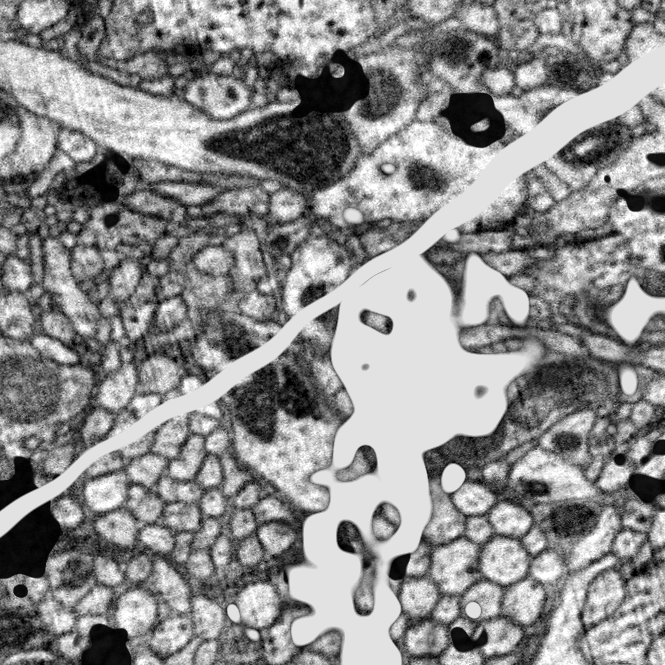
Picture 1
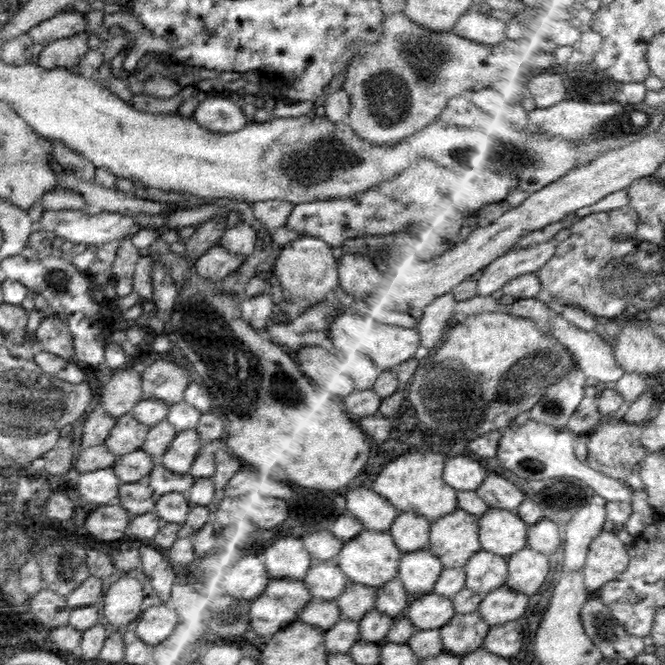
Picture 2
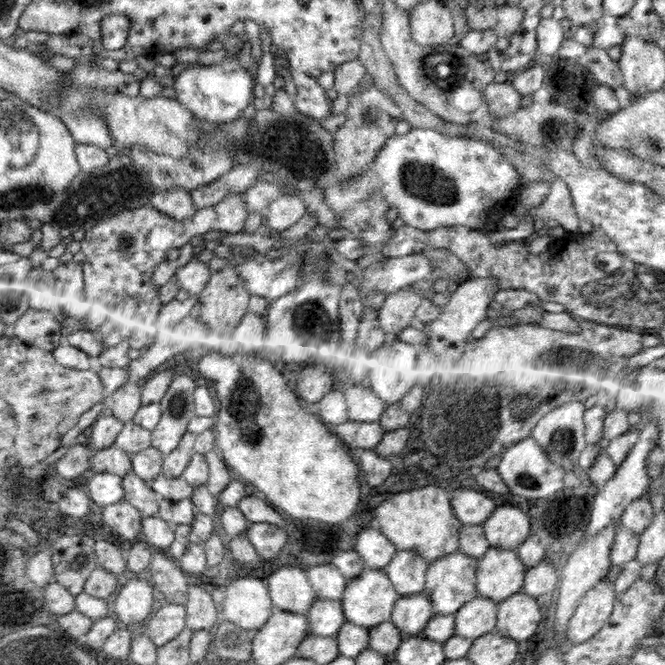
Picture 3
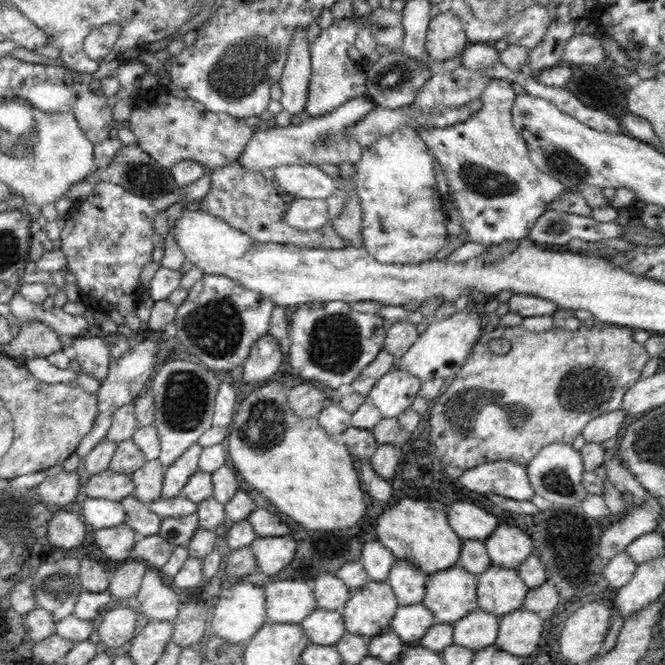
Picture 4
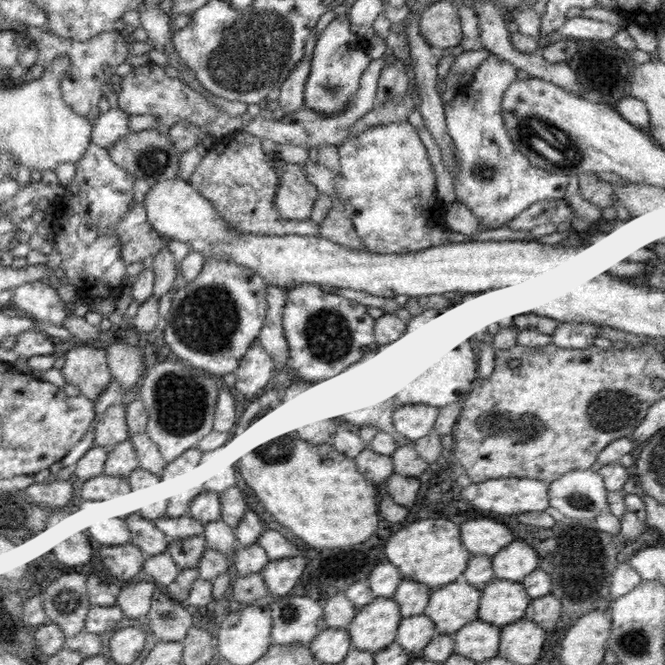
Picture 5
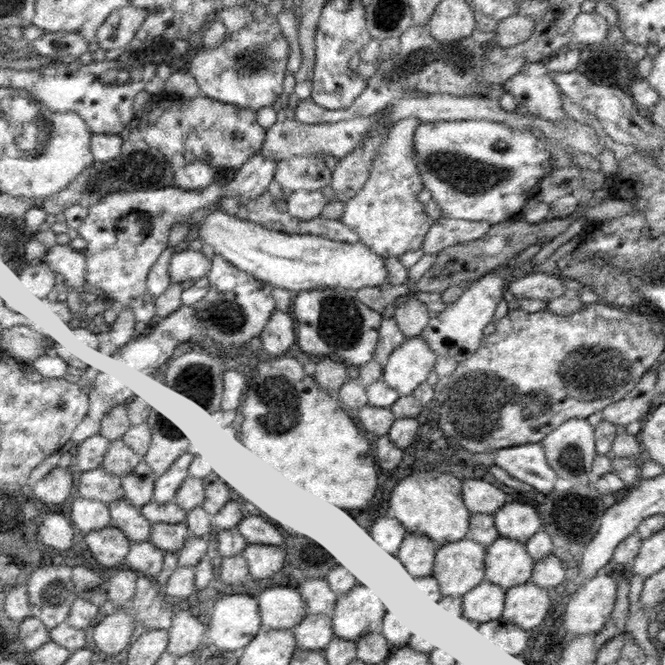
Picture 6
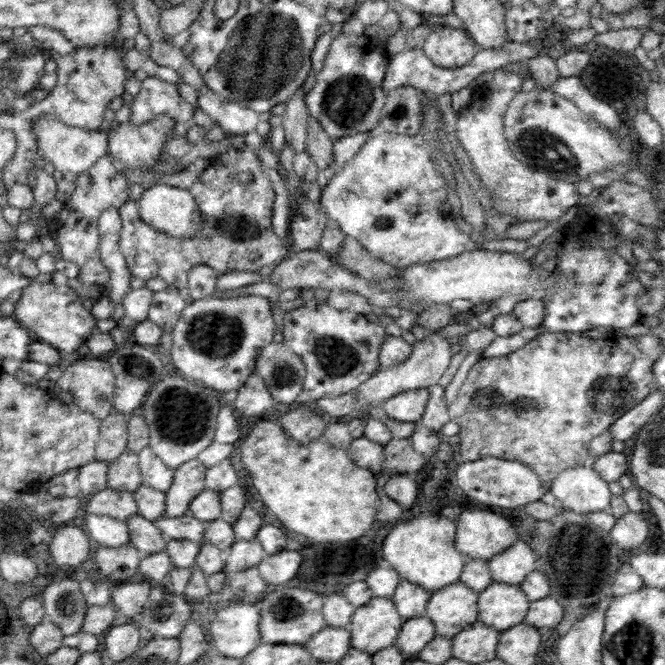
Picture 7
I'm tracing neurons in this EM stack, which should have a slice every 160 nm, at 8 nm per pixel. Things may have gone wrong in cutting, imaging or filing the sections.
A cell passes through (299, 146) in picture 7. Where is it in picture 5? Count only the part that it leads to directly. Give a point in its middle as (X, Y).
(291, 99)

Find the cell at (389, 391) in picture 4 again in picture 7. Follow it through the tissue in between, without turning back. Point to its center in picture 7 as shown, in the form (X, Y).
(408, 407)

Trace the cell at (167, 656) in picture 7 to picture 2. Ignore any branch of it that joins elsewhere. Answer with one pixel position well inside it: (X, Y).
(155, 623)

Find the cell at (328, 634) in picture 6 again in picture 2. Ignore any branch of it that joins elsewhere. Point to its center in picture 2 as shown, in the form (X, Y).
(324, 579)

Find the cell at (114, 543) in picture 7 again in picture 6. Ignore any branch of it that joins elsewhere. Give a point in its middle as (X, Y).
(89, 515)

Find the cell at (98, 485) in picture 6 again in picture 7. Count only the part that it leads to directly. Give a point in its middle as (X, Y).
(117, 504)

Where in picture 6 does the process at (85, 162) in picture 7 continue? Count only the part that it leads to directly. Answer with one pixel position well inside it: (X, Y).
(17, 145)

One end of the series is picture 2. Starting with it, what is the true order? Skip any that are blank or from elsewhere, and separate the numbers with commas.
2, 1, 3, 6, 4, 5, 7

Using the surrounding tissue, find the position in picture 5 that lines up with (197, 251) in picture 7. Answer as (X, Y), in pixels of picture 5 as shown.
(189, 233)

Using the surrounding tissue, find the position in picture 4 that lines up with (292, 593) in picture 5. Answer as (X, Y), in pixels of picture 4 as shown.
(285, 579)

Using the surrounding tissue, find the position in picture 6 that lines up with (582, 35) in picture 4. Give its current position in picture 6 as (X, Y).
(599, 11)

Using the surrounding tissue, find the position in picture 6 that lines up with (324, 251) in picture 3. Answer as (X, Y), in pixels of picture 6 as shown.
(340, 242)

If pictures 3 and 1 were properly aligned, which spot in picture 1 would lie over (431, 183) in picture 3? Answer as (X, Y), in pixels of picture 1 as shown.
(436, 171)

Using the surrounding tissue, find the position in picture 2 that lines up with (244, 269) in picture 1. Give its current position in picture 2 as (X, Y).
(233, 280)

